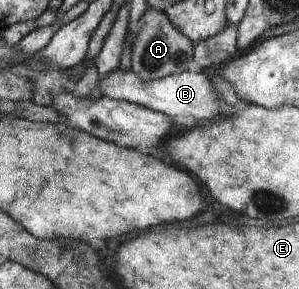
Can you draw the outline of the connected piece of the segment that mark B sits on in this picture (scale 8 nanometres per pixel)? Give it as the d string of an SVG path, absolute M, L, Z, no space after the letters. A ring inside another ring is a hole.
M117 69L107 78L100 79L99 86L105 97L135 103L151 110L157 110L168 117L191 116L199 120L223 120L217 108L217 94L211 88L211 80L203 72L185 71L162 79L147 81L140 79L133 70Z

